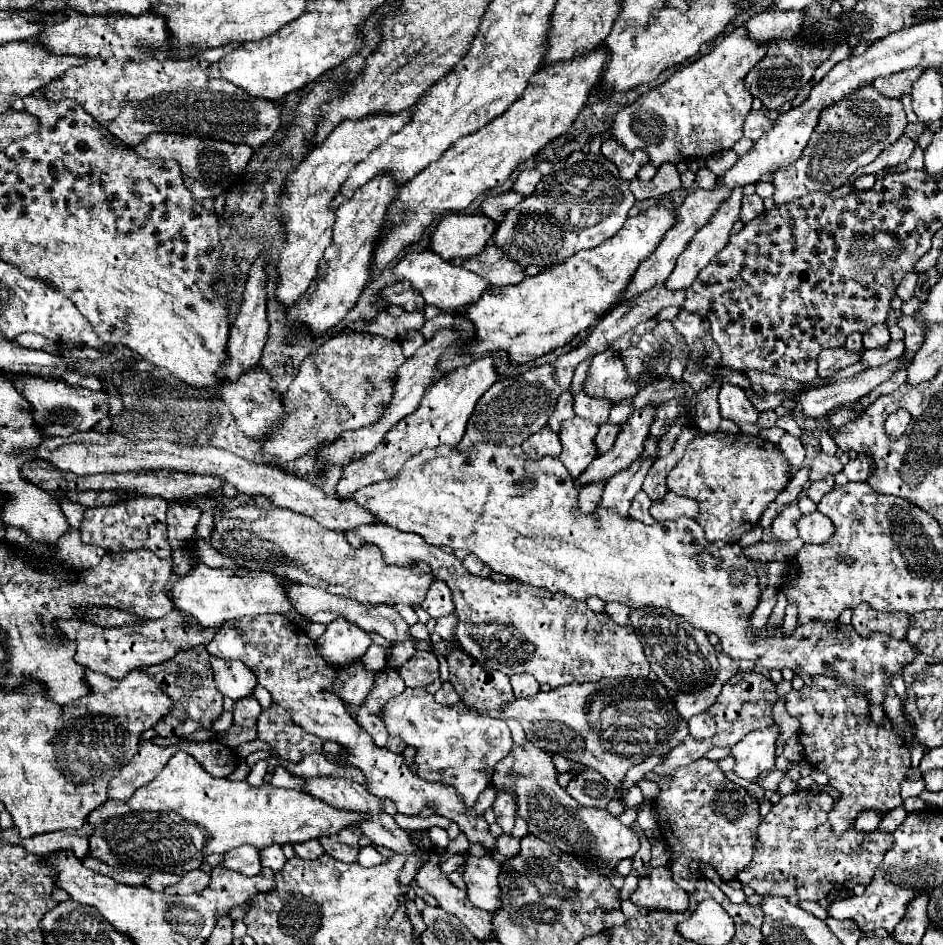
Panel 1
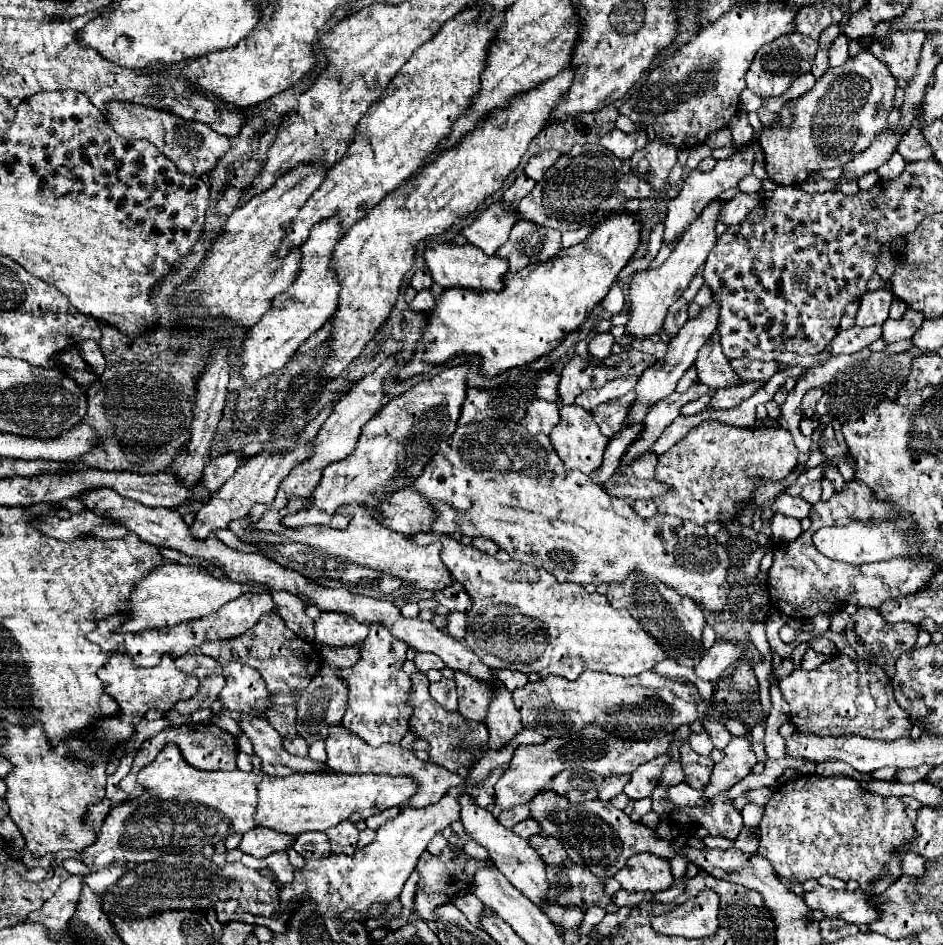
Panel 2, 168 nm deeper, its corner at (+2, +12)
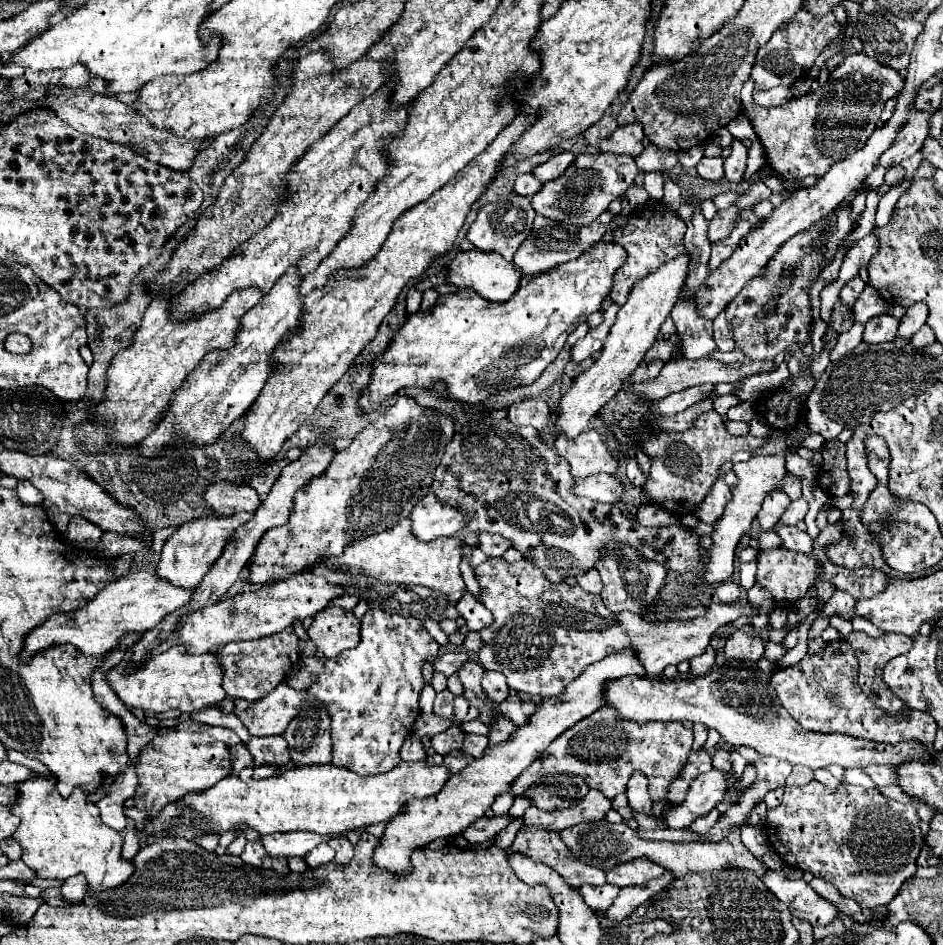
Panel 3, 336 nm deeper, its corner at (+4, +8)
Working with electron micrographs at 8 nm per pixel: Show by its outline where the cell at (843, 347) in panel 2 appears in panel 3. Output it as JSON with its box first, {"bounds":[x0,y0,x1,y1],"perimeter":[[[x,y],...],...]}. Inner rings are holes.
{"bounds":[864,313,898,343],"perimeter":[[[882,313],[878,317],[872,317],[866,323],[866,331],[864,331],[864,343],[886,343],[886,341],[894,341],[898,333],[898,319],[892,317],[890,313]]]}

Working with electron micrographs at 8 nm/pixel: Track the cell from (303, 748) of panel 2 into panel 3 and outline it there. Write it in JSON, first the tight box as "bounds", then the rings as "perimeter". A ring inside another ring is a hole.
{"bounds":[248,737,290,765],"perimeter":[[[252,737],[248,751],[254,757],[254,765],[286,765],[290,753],[284,737]]]}

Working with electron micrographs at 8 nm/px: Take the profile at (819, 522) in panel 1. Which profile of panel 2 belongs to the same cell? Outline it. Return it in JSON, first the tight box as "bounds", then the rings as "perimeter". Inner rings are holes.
{"bounds":[772,493,812,519],"perimeter":[[[786,493],[776,497],[776,501],[772,503],[772,509],[776,513],[782,513],[782,515],[788,515],[794,519],[806,519],[812,515],[812,503],[804,501],[802,497],[790,497]]]}

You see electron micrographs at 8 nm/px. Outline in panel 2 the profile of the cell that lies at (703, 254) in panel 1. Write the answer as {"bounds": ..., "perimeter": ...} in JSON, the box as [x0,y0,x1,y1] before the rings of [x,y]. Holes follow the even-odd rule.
{"bounds":[626,199,724,339],"perimeter":[[[714,199],[698,215],[698,219],[684,231],[682,239],[676,243],[672,255],[662,263],[662,267],[632,275],[632,279],[630,279],[630,297],[628,297],[630,309],[632,309],[632,319],[628,321],[626,331],[632,333],[636,339],[648,337],[648,335],[658,333],[662,329],[662,321],[664,321],[664,315],[666,315],[668,307],[686,291],[686,287],[690,285],[698,267],[704,265],[710,249],[716,245],[716,223],[718,223],[718,217],[720,217],[720,205],[724,205],[724,201]]]}

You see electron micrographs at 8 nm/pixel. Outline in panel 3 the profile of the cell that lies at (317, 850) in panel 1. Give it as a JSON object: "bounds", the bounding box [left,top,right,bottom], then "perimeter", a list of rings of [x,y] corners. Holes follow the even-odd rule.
{"bounds":[304,843,334,867],"perimeter":[[[322,843],[322,845],[314,847],[304,859],[306,859],[306,863],[310,867],[318,867],[318,865],[324,865],[324,863],[328,863],[328,861],[334,859],[334,849],[328,843]]]}

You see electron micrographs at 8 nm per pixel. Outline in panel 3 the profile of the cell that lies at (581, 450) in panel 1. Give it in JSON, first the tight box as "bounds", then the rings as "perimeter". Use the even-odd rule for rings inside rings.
{"bounds":[554,431,618,477],"perimeter":[[[586,431],[574,441],[558,437],[554,447],[558,455],[568,461],[574,477],[588,477],[600,471],[614,475],[618,469],[618,459],[610,453],[608,445],[596,431]]]}

